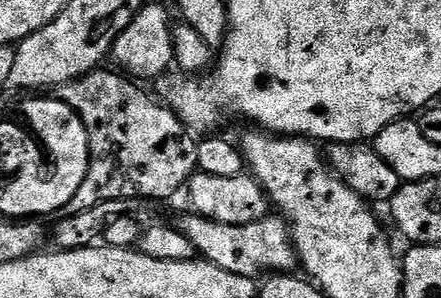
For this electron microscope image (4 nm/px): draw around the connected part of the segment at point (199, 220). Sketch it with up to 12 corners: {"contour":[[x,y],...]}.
{"contour":[[204,216],[174,228],[213,266],[253,281],[296,271],[282,216]]}

